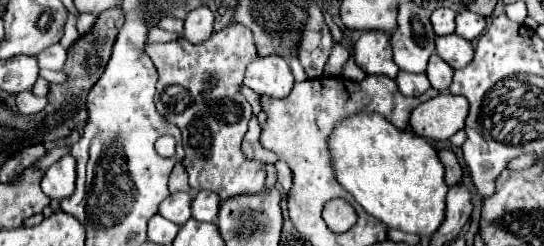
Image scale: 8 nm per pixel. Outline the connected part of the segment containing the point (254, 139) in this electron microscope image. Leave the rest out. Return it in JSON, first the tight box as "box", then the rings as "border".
{"box":[242,115,278,164],"border":[[[253,115],[248,123],[248,130],[242,142],[243,154],[251,160],[259,160],[265,164],[275,164],[278,160],[277,155],[261,146],[259,142],[260,133],[261,126],[256,115]]]}

